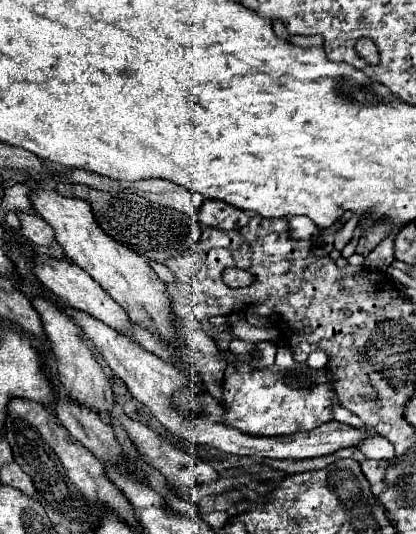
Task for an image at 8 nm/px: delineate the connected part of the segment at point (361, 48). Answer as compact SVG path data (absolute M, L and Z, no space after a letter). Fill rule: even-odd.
M366 37L358 39L358 41L356 41L356 53L358 53L358 55L366 61L366 65L370 65L370 67L376 67L378 61L380 61L378 47L374 45L372 39L366 39Z

